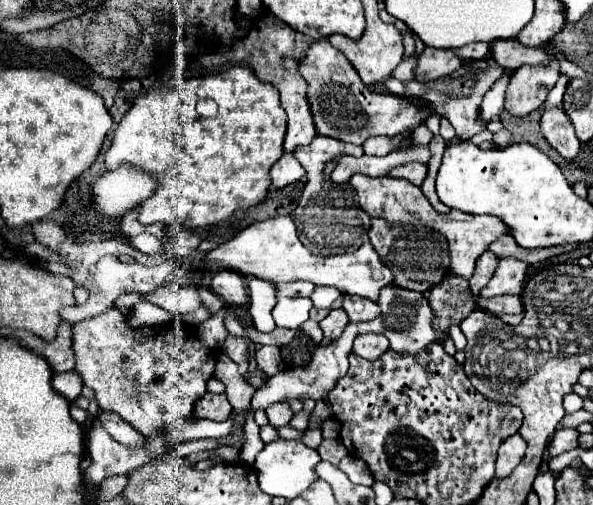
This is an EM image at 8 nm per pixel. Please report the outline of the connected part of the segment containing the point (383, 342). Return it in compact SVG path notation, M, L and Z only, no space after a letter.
M361 334L353 344L353 352L365 360L375 360L387 350L389 350L389 340L379 334Z

